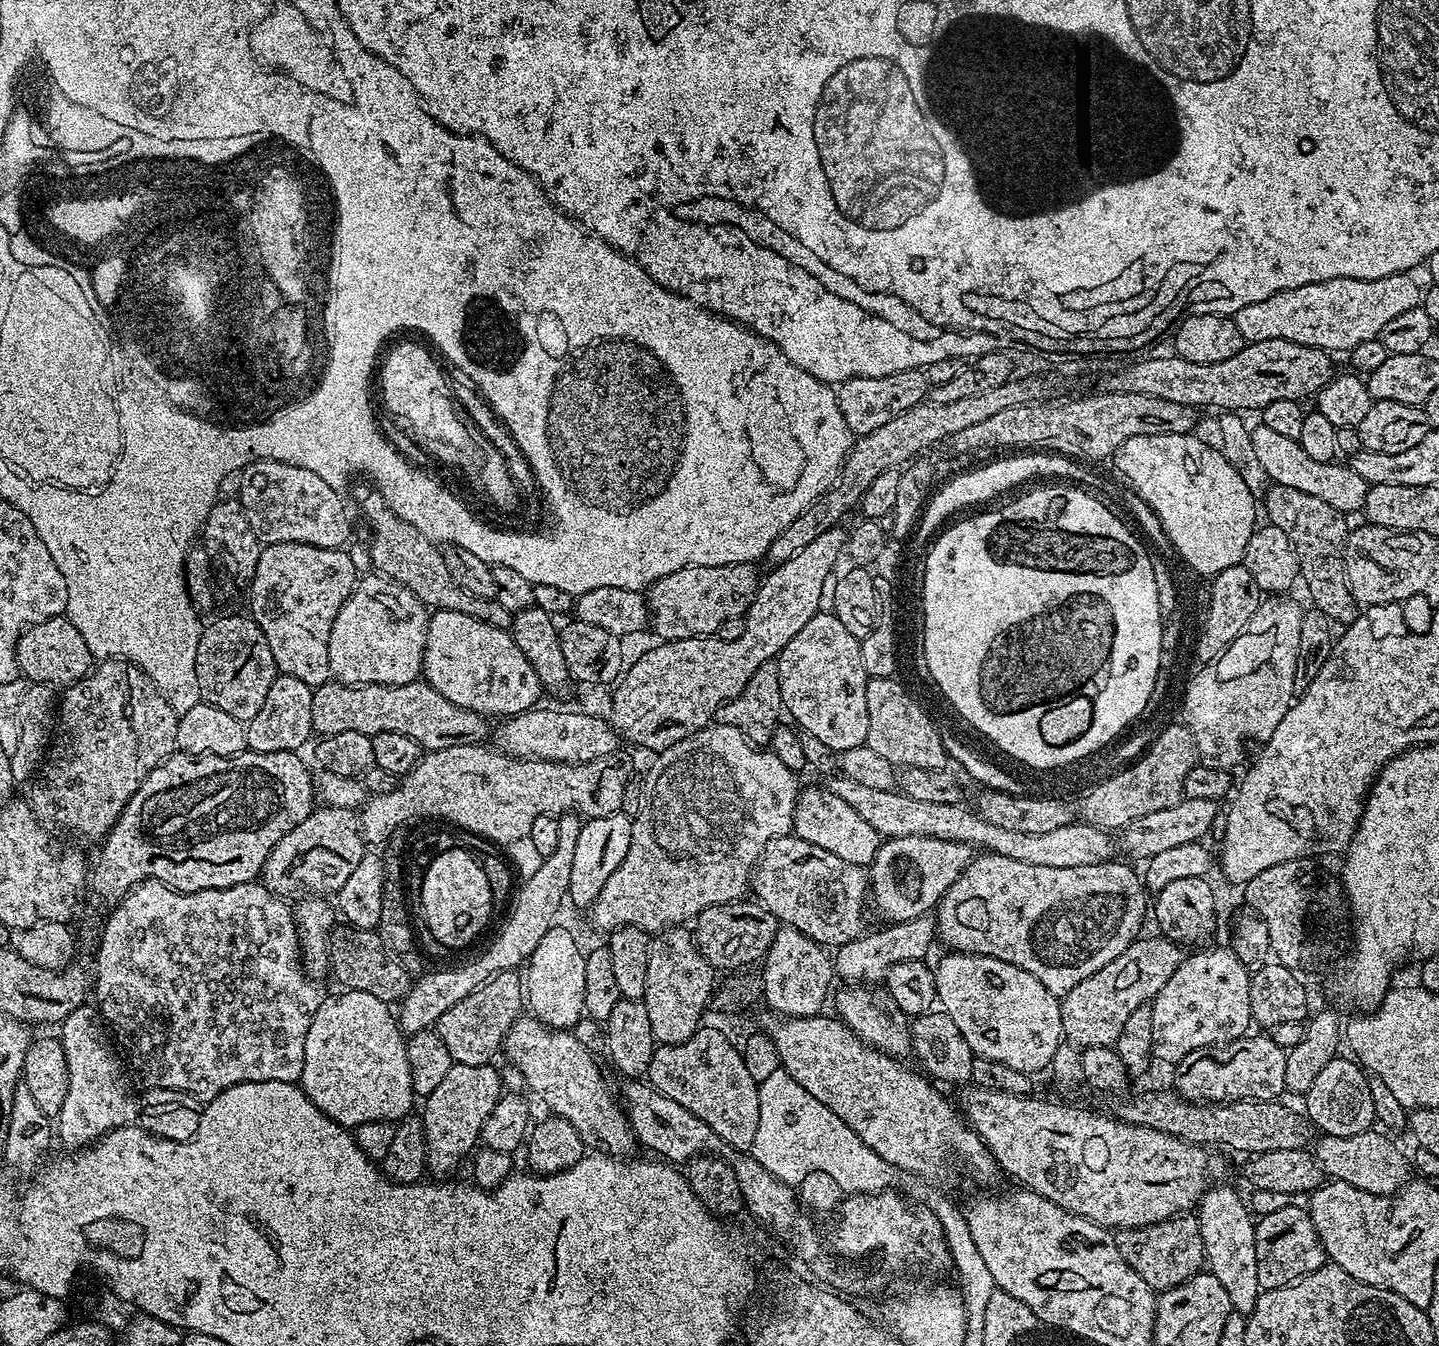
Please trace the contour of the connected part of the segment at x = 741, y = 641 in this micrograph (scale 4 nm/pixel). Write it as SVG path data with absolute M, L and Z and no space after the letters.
M844 526L826 530L826 534L818 534L818 538L810 542L810 546L798 550L794 558L775 565L771 569L772 573L765 575L756 589L756 597L752 599L752 604L744 616L742 638L721 640L719 635L714 635L665 640L657 643L657 648L646 649L633 664L631 661L622 679L611 689L612 727L623 733L627 739L629 736L638 747L649 748L652 754L659 754L665 748L674 746L674 742L682 742L682 738L690 738L690 734L713 723L716 711L726 702L738 698L738 694L742 694L746 682L754 678L754 670L775 661L786 642L790 642L790 638L794 638L794 634L798 634L798 630L802 630L802 626L806 626L806 622L810 622L810 618L814 618L820 611L822 586L825 585L825 579L837 571L836 563L840 556L842 560L848 546L848 534L849 529Z

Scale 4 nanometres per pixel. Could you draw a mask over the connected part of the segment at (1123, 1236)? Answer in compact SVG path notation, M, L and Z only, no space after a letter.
M1195 1215L1172 1216L1157 1224L1147 1224L1141 1228L1122 1228L1115 1233L1118 1254L1157 1293L1186 1282L1205 1267L1204 1243L1200 1233L1200 1221Z

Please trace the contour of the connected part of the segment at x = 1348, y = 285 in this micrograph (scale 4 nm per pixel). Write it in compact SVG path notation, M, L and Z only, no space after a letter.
M1399 272L1373 280L1334 278L1282 290L1278 294L1270 294L1270 298L1262 298L1262 302L1250 302L1250 306L1242 306L1242 310L1238 310L1234 317L1238 334L1242 334L1249 344L1285 340L1320 348L1329 354L1348 354L1354 346L1358 346L1358 342L1377 339L1382 326L1386 326L1393 318L1399 318L1405 310L1421 307L1422 288L1412 278Z

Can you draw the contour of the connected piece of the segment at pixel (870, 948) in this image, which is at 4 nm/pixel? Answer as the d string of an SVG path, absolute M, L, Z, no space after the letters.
M935 915L919 916L901 924L889 923L888 928L880 928L877 932L865 931L863 936L846 942L834 952L834 972L841 981L848 984L867 984L876 986L887 977L888 971L898 962L907 960L924 960L932 940L937 939Z

